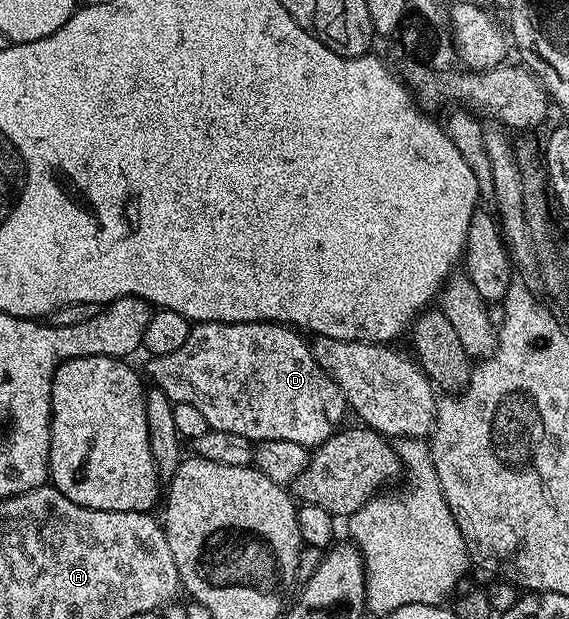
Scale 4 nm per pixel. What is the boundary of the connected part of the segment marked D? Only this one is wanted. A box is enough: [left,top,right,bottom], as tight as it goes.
[146,322,348,448]

